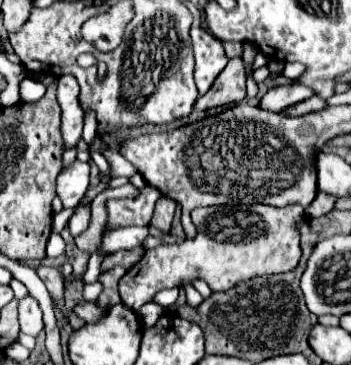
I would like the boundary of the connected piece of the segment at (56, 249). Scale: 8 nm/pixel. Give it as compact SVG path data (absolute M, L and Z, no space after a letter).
M52 234L50 236L50 240L48 240L48 256L60 256L60 254L64 254L64 240L60 238L60 234Z

